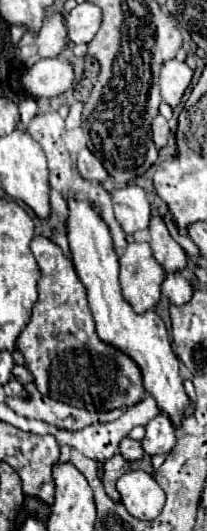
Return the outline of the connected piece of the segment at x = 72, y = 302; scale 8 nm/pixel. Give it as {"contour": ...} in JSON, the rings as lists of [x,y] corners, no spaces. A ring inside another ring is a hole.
{"contour":[[[43,235],[31,241],[31,251],[41,269],[37,281],[39,299],[33,307],[31,321],[17,339],[17,347],[25,355],[27,369],[39,393],[87,411],[113,411],[137,405],[145,395],[141,369],[127,353],[97,337],[95,321],[87,305],[87,291],[71,259],[63,255],[55,241]]]}

